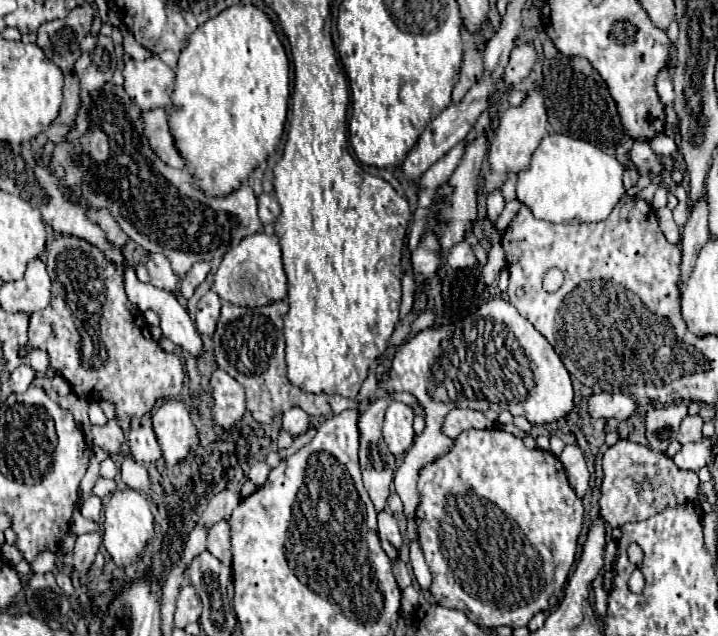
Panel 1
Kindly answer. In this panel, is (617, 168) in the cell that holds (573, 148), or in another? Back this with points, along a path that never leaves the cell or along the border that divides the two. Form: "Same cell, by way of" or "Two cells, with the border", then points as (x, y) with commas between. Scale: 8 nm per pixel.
Same cell, by way of (595, 159)

